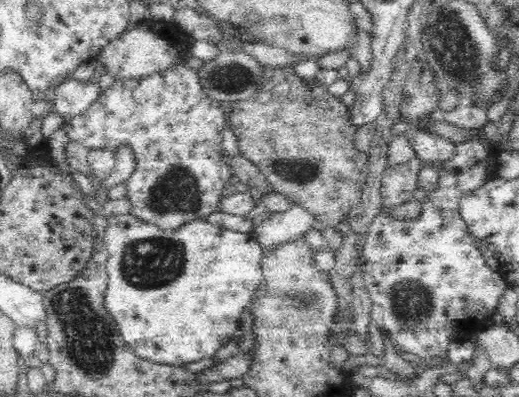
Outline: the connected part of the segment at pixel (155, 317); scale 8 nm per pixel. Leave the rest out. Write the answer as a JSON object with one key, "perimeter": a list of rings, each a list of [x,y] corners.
{"perimeter":[[[132,212],[110,215],[107,220],[103,240],[108,253],[106,307],[130,348],[147,360],[180,366],[214,357],[226,347],[240,329],[242,313],[254,301],[262,283],[266,283],[262,270],[265,249],[257,241],[254,231],[240,233],[204,218],[194,219],[176,229],[162,229]]]}

